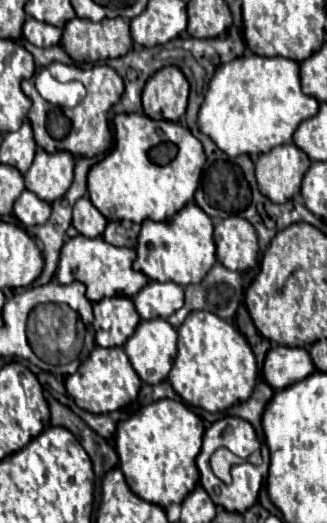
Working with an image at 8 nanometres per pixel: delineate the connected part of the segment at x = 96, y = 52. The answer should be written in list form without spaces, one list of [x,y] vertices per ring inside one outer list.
[[[76,17],[64,27],[62,47],[78,65],[88,65],[126,55],[132,49],[132,37],[128,23],[120,17],[100,23]]]

